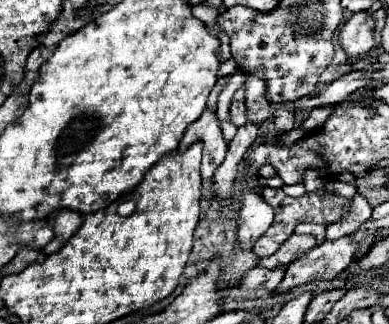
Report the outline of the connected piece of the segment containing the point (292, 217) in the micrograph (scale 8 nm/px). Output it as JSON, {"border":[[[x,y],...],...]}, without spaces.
{"border":[[[265,186],[262,188],[262,198],[274,208],[274,214],[276,214],[276,216],[274,216],[272,226],[266,230],[266,234],[264,234],[264,236],[254,244],[254,248],[252,248],[260,258],[262,258],[262,256],[270,256],[270,254],[274,254],[274,252],[282,246],[282,242],[284,242],[286,238],[292,236],[294,228],[296,228],[300,222],[332,224],[332,222],[344,218],[346,212],[348,212],[348,206],[350,206],[350,200],[340,198],[340,196],[334,196],[334,194],[326,194],[324,188],[322,188],[322,190],[316,190],[316,192],[312,192],[312,194],[306,192],[306,194],[300,196],[300,198],[290,198],[290,196],[284,194],[282,188]]]}

